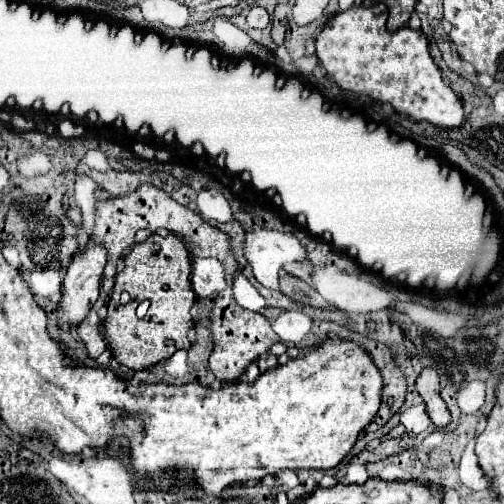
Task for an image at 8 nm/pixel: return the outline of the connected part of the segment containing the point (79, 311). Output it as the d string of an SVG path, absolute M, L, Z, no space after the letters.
M89 242L77 252L63 280L63 298L59 306L59 324L77 326L99 298L101 276L107 264L107 248L99 242Z

